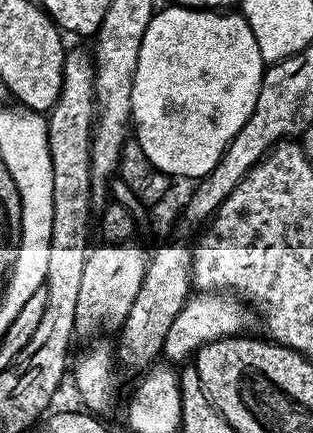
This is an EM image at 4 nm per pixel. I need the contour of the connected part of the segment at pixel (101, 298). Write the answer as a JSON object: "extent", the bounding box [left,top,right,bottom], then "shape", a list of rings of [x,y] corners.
{"extent":[75,242,149,335],"shape":[[[135,242],[104,243],[100,247],[93,246],[87,253],[85,269],[82,270],[82,283],[79,286],[75,334],[96,335],[99,331],[115,332],[121,328],[130,313],[130,305],[134,305],[134,297],[138,297],[138,289],[142,286],[142,277],[148,268],[149,252],[135,247]]]}

